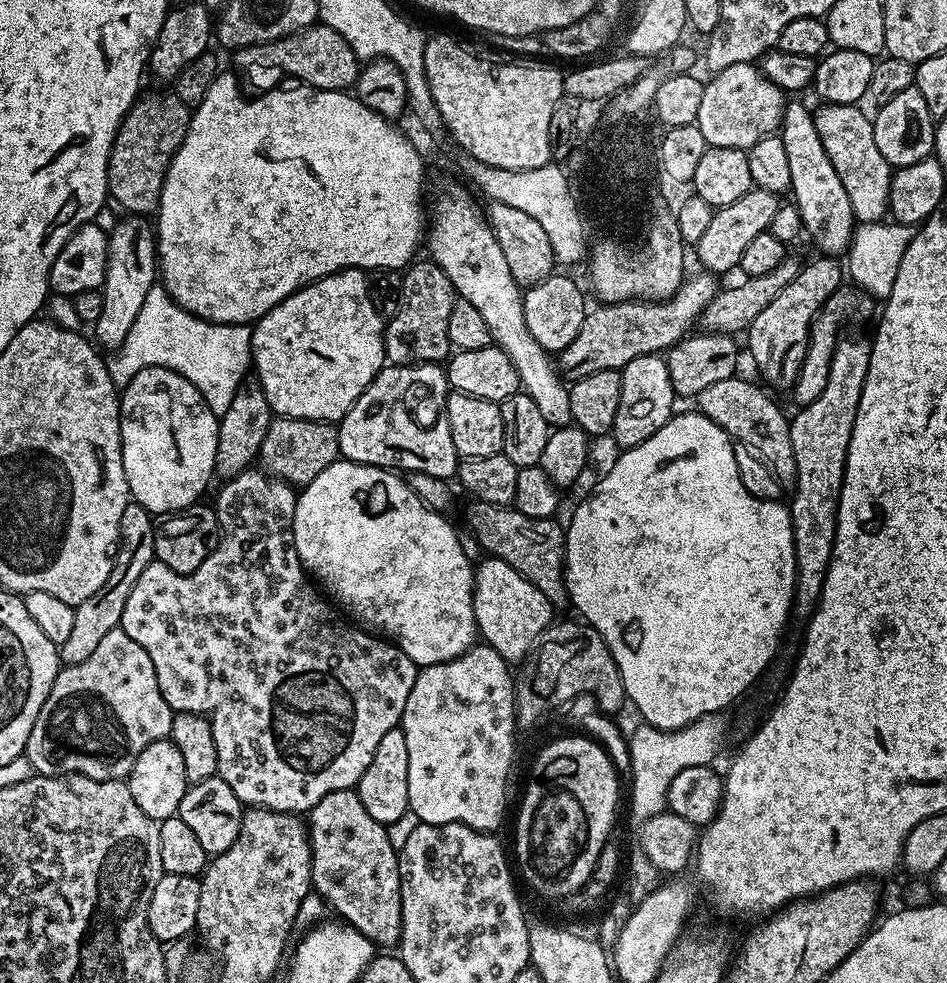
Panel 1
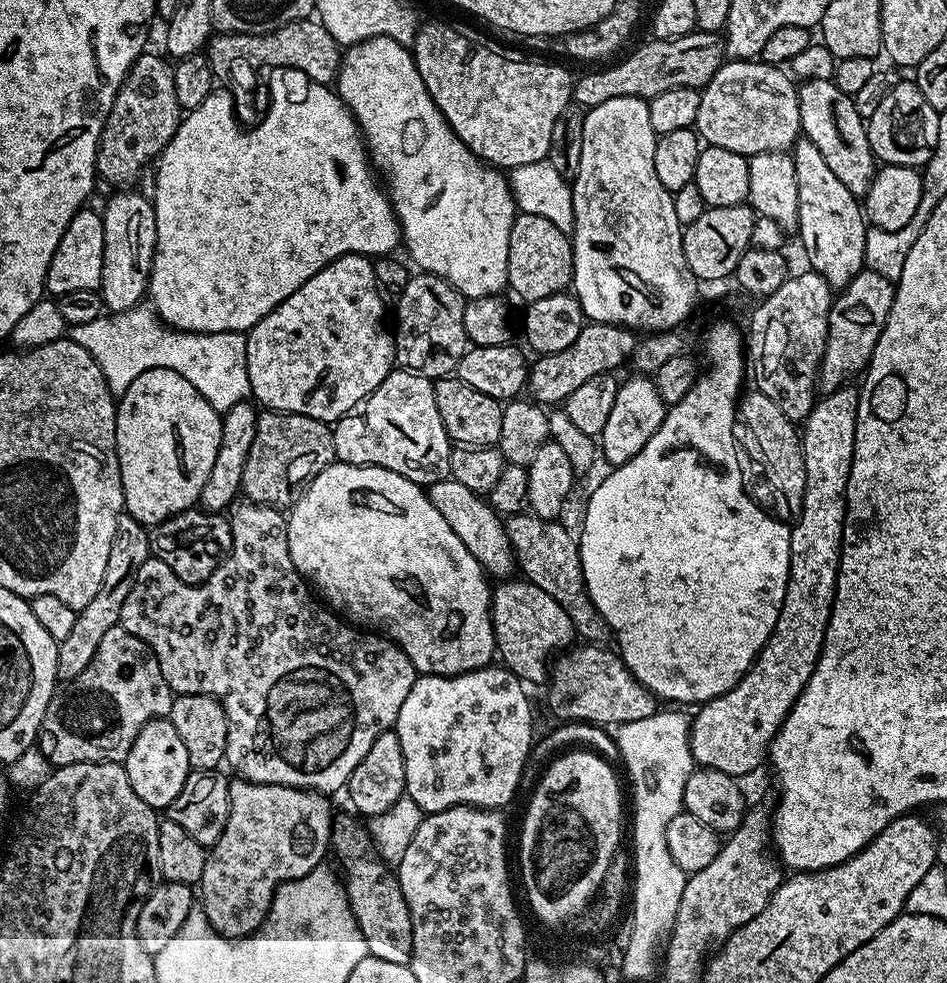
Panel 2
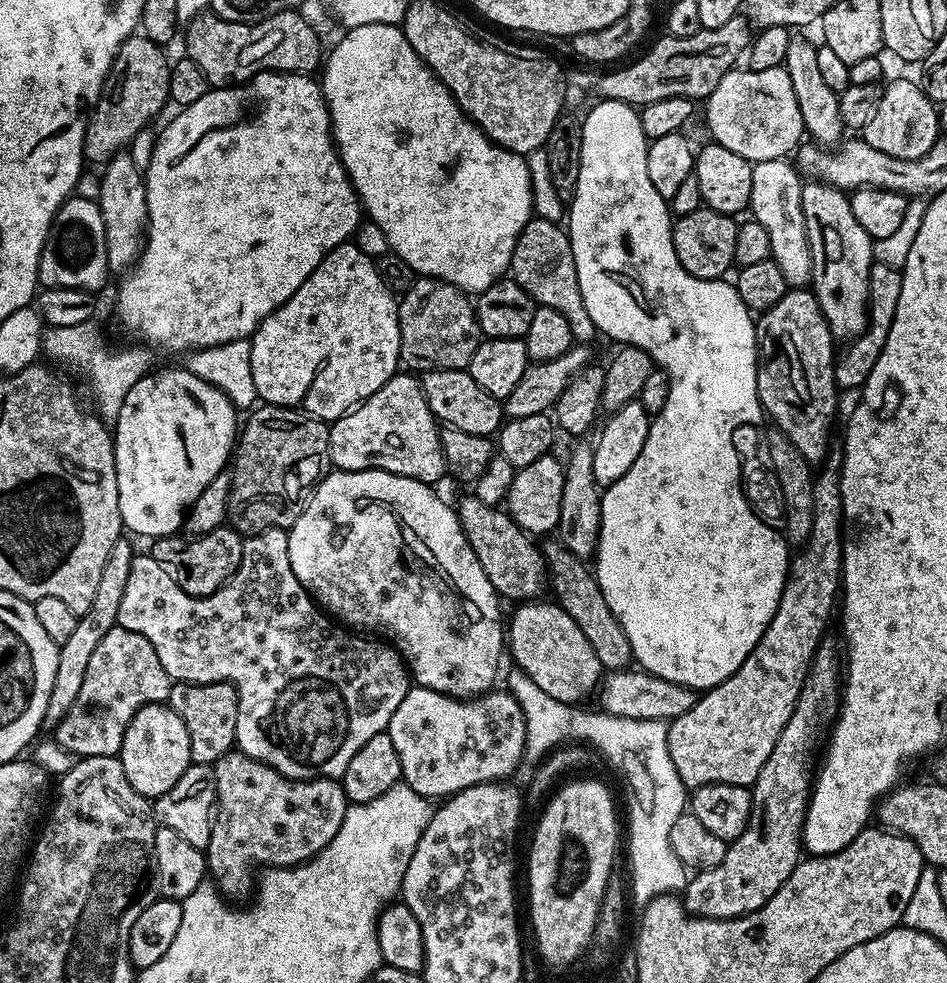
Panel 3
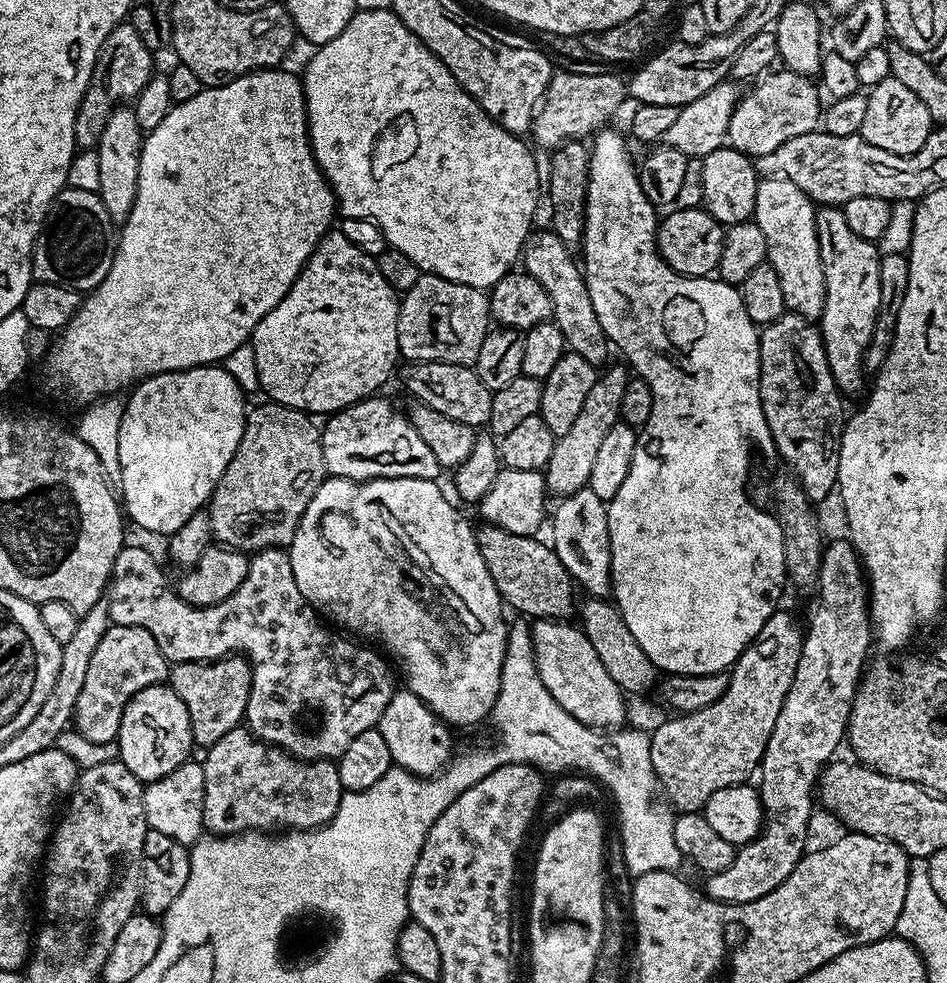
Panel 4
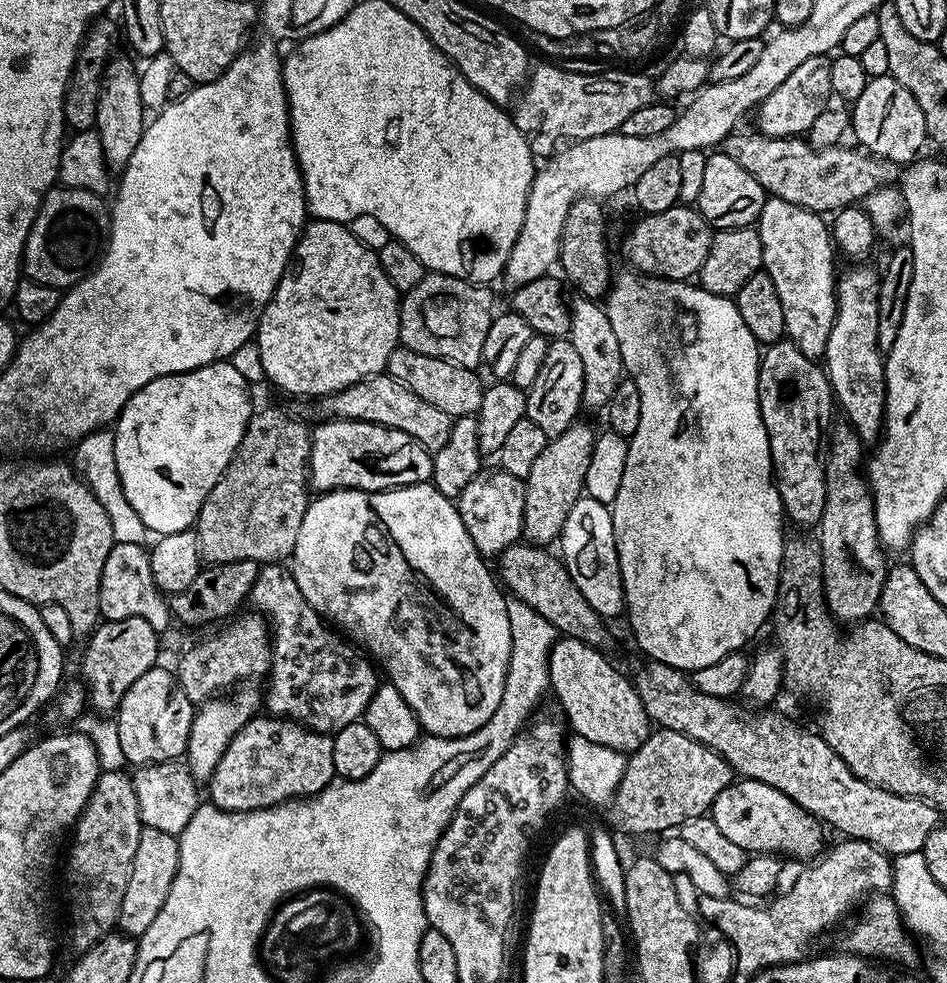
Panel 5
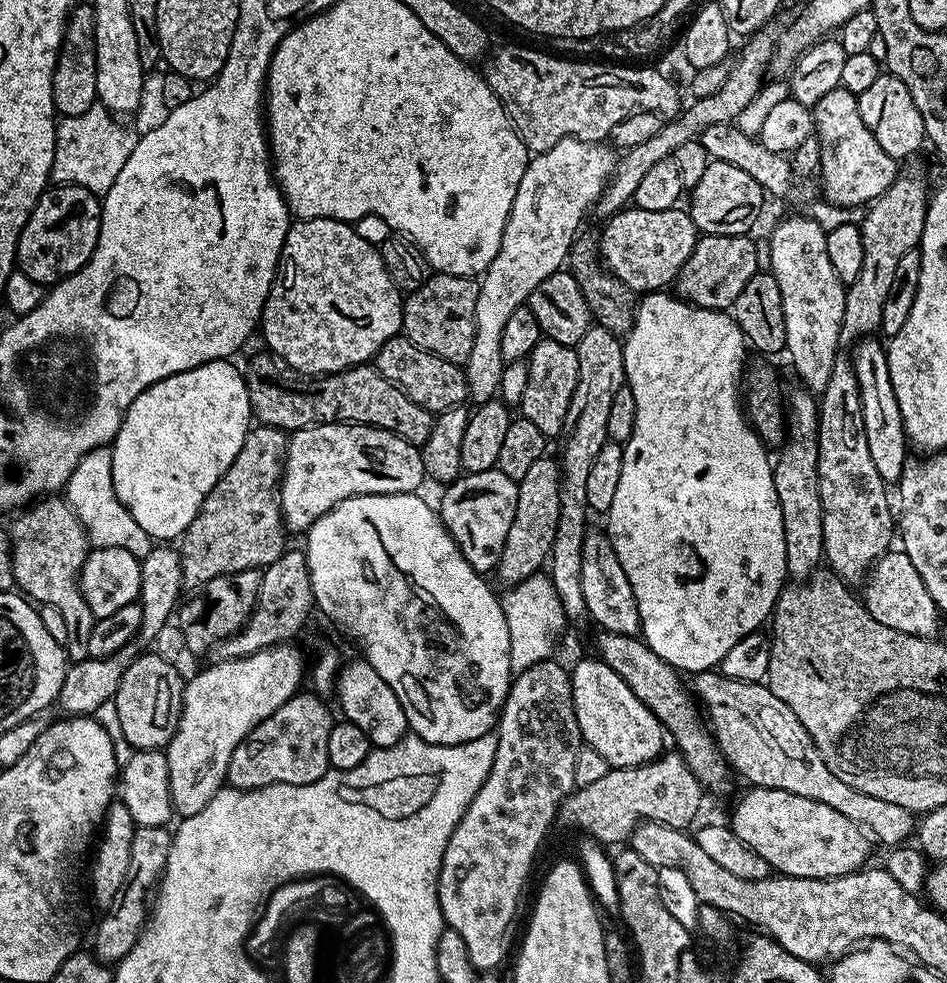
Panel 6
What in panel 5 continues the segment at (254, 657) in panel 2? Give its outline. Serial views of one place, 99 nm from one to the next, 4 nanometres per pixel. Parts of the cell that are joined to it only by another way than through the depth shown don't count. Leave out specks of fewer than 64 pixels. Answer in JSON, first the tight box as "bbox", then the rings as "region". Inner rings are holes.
{"bbox":[100,543,378,734],"region":[[[113,543],[106,558],[106,566],[102,566],[100,614],[104,620],[146,618],[146,622],[150,622],[158,634],[164,634],[174,617],[165,593],[154,582],[154,574],[150,574],[148,553],[149,549],[142,544]],[[283,563],[265,564],[261,567],[252,587],[250,604],[270,625],[272,666],[267,677],[267,680],[269,679],[268,696],[266,692],[267,711],[271,715],[294,720],[298,724],[303,724],[305,728],[313,728],[315,732],[325,734],[334,734],[342,730],[342,726],[350,726],[350,722],[361,719],[378,687],[377,669],[367,655],[361,654],[343,635],[333,631],[314,610],[314,606],[310,606],[306,598],[302,598],[298,582]]]}

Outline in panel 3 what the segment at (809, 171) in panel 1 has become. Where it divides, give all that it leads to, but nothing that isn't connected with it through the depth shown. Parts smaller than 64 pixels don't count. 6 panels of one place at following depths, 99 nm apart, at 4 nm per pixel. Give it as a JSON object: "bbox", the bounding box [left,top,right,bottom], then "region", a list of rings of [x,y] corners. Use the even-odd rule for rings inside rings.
{"bbox":[802,182,874,341],"region":[[[808,182],[802,190],[802,214],[806,222],[806,238],[810,246],[812,259],[811,291],[815,292],[822,314],[830,326],[833,337],[837,341],[851,341],[865,331],[870,315],[868,299],[868,283],[870,270],[874,263],[873,239],[866,230],[854,219],[854,210],[850,210],[850,199],[841,189],[832,187],[827,182]]]}

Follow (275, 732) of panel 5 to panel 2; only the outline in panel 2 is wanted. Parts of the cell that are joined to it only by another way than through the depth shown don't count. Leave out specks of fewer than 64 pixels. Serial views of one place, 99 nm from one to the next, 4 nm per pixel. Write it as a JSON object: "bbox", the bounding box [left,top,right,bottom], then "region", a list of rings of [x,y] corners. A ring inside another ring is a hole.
{"bbox":[198,778,334,938],"region":[[[243,778],[233,779],[229,783],[228,797],[230,810],[226,826],[219,842],[207,849],[206,870],[202,870],[198,885],[198,900],[214,931],[229,938],[239,938],[259,932],[268,919],[272,899],[280,884],[302,878],[325,863],[324,855],[329,855],[332,842],[334,811],[328,801],[331,799],[325,793],[281,784],[256,784]]]}

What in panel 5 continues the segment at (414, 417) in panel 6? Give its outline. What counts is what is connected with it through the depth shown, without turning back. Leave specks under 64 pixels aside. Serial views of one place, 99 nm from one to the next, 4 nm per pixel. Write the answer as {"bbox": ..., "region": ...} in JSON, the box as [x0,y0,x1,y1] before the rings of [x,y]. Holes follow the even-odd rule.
{"bbox":[319,374,454,452],"region":[[[381,374],[371,376],[346,390],[338,390],[334,394],[323,397],[319,401],[321,417],[333,420],[361,420],[371,424],[381,424],[383,428],[402,430],[402,434],[410,434],[425,448],[427,452],[437,452],[446,446],[446,438],[450,438],[450,430],[454,417],[446,414],[446,410],[438,410],[438,406],[418,398],[414,390],[402,386],[392,376]]]}

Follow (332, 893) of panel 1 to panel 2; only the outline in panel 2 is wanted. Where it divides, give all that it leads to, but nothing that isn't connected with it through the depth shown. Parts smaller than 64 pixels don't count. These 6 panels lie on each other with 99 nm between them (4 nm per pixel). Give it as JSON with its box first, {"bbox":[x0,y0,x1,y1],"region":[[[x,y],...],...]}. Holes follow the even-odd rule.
{"bbox":[330,815,414,965],"region":[[[337,815],[333,819],[330,845],[334,856],[336,852],[337,858],[344,860],[342,883],[348,895],[350,910],[362,930],[362,938],[366,938],[368,955],[382,958],[382,962],[411,965],[414,926],[400,880],[395,871],[380,859],[367,827],[355,815],[352,816]]]}

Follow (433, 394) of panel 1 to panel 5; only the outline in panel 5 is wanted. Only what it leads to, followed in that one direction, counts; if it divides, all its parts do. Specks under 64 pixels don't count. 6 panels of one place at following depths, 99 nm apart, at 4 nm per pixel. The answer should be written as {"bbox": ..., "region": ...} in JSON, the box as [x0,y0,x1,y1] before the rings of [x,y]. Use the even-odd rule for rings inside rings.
{"bbox":[308,419,432,493],"region":[[[325,419],[324,424],[320,424],[317,428],[311,429],[312,433],[312,449],[310,450],[310,458],[308,459],[308,478],[311,487],[317,493],[338,492],[342,488],[356,488],[359,492],[384,492],[387,488],[405,488],[407,484],[426,484],[432,479],[432,453],[427,452],[425,448],[414,438],[410,438],[410,434],[402,434],[402,430],[394,430],[393,428],[383,428],[381,424],[371,424],[370,422],[362,422],[361,420],[333,420]]]}

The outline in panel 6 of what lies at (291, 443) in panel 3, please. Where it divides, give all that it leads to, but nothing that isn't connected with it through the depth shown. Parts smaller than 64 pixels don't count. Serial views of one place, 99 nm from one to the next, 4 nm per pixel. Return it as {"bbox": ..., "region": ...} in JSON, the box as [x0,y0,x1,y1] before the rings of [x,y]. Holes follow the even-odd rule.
{"bbox":[179,426,288,589],"region":[[[256,426],[246,434],[238,458],[230,462],[214,490],[206,494],[194,522],[179,537],[185,589],[199,589],[210,578],[238,570],[263,570],[286,551],[286,525],[280,515],[280,477],[284,474],[288,442],[283,428]]]}

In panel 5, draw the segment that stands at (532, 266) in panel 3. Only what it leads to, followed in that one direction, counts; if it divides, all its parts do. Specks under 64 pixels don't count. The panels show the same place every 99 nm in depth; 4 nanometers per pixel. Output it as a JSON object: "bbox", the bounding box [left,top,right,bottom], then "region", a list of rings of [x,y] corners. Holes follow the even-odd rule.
{"bbox":[567,295,625,409],"region":[[[573,295],[570,300],[570,330],[567,340],[574,346],[578,359],[582,362],[582,405],[585,409],[607,409],[610,394],[618,387],[618,382],[625,379],[622,349],[614,335],[614,326],[610,326],[607,307],[590,297]]]}

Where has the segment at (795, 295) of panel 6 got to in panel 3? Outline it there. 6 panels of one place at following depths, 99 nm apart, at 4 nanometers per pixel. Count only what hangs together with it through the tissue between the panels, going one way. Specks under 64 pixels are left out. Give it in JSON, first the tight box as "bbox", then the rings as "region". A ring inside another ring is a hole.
{"bbox":[750,159,812,289],"region":[[[787,159],[767,160],[752,165],[752,181],[750,182],[750,216],[762,222],[766,235],[770,237],[770,259],[782,270],[782,278],[786,278],[789,289],[805,287],[812,278],[812,259],[810,246],[806,238],[806,222],[802,214],[801,173],[795,163]]]}

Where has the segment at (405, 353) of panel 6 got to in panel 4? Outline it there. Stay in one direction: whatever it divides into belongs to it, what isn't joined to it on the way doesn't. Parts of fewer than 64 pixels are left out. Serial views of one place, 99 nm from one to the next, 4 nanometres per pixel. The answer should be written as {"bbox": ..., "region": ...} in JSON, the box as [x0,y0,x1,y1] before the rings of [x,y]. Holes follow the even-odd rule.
{"bbox":[398,360,493,430],"region":[[[413,360],[399,369],[398,380],[399,376],[405,390],[412,395],[413,401],[438,410],[438,414],[446,414],[446,418],[454,422],[466,422],[466,426],[477,430],[487,425],[493,392],[484,385],[482,378],[478,378],[475,367],[466,364]]]}

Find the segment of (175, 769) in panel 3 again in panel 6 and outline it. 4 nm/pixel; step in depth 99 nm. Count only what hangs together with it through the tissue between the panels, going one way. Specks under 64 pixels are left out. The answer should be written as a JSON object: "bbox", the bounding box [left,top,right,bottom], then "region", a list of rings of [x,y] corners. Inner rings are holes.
{"bbox":[116,650,186,750],"region":[[[152,650],[145,651],[122,674],[122,682],[116,691],[118,719],[126,740],[136,750],[141,748],[167,749],[174,738],[174,730],[183,710],[182,698],[186,680],[164,656],[155,656]]]}

